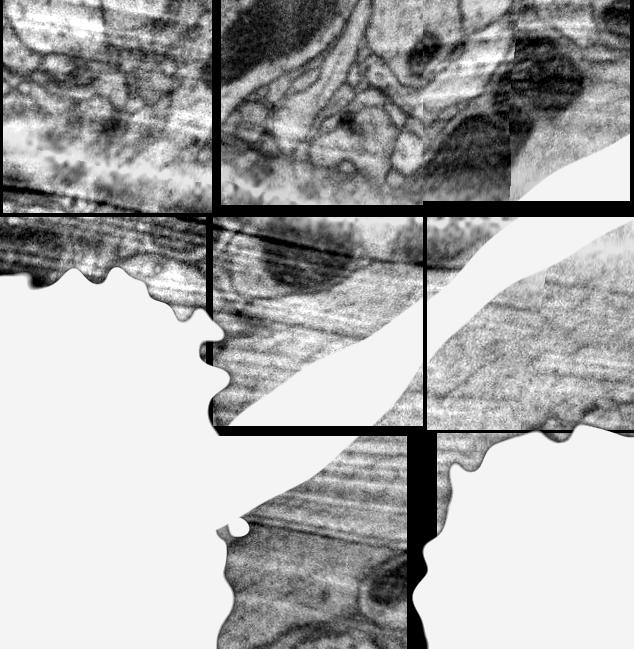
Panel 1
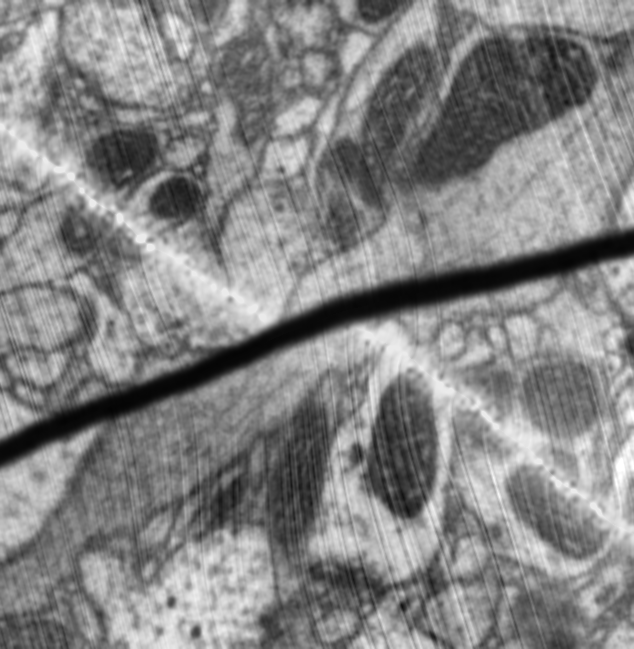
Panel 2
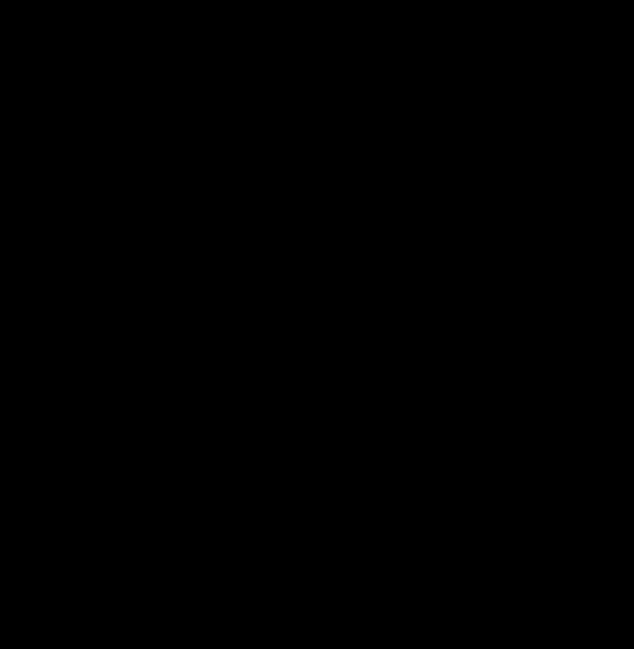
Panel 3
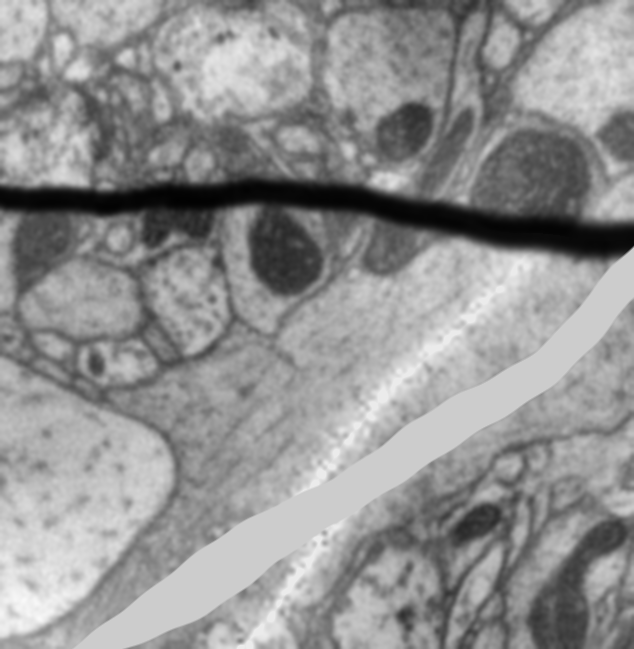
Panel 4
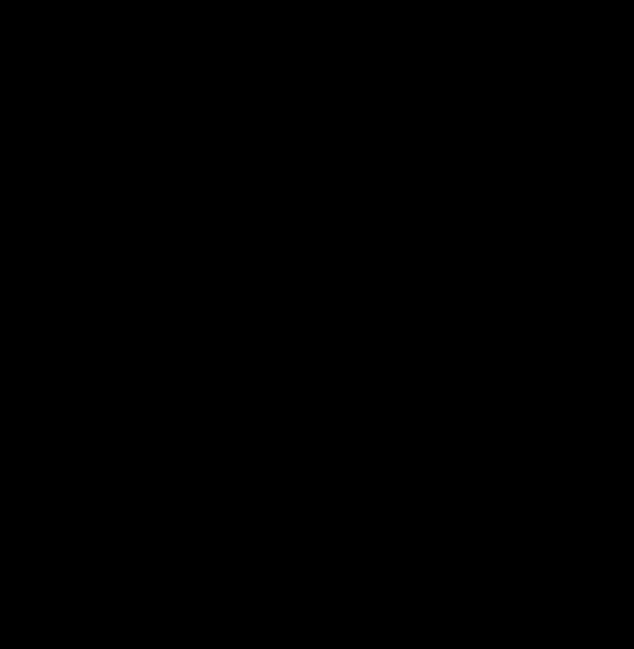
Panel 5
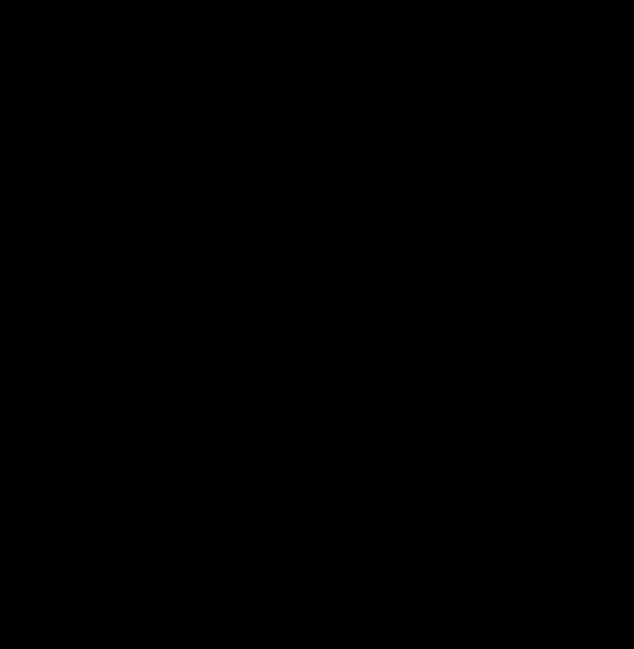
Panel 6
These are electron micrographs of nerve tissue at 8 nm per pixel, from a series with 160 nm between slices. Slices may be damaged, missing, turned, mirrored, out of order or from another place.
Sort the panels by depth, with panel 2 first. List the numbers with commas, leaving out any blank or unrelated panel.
2, 4, 1

